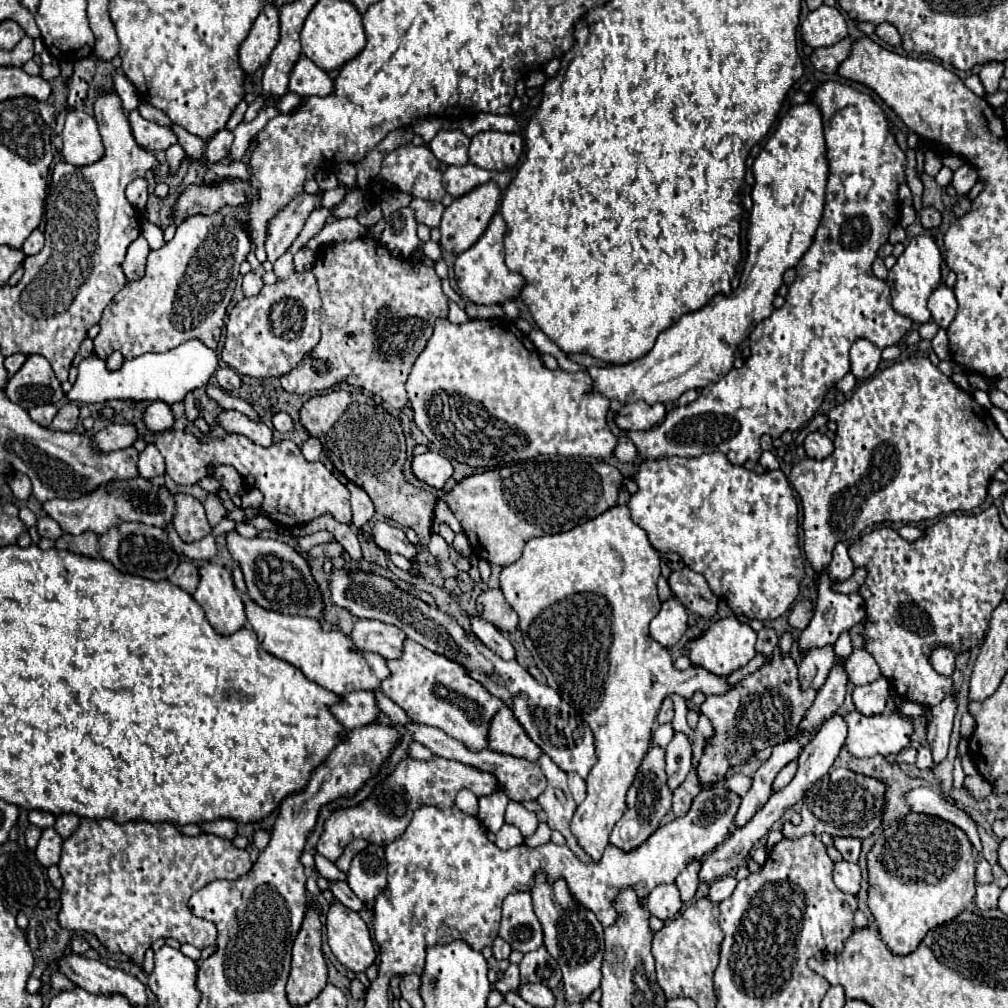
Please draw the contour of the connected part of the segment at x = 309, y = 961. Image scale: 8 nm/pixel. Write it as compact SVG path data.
M313 905L305 915L305 921L293 945L293 965L291 965L289 981L285 987L287 999L295 1007L307 1005L311 999L315 999L323 991L325 985L327 985L327 965L325 965L325 957L321 951L321 921L319 921L317 905Z

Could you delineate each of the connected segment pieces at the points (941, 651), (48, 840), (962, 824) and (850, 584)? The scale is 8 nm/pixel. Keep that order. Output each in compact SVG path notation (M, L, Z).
M939 647L931 653L931 665L939 675L951 675L955 671L955 653L947 647Z
M43 829L43 835L35 849L39 863L45 867L57 865L59 857L61 857L61 845L63 845L63 839L59 837L59 833L55 829Z
M917 787L917 789L907 791L903 797L905 797L905 801L907 801L907 805L911 807L913 813L935 815L935 817L941 817L941 819L953 823L955 827L963 829L965 835L969 837L969 841L973 843L975 851L977 853L981 851L981 841L979 841L979 835L977 835L975 821L965 811L961 811L959 807L955 807L953 803L943 799L941 793L937 793L935 789L929 789L929 787Z
M855 569L855 573L847 579L847 581L841 581L841 583L831 583L831 589L835 591L835 593L855 593L859 587L861 587L861 583L865 581L865 569Z

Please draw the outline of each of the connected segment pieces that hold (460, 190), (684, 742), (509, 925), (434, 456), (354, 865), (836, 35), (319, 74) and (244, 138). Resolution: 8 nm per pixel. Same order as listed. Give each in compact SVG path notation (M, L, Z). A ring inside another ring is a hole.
M467 163L461 167L449 165L443 173L443 187L453 197L461 197L461 195L469 193L471 189L475 189L477 185L487 183L489 179L495 179L499 183L499 187L505 189L515 171L517 171L517 167L511 167L505 171L487 171L487 169L481 169L473 163Z
M675 733L671 743L665 749L665 771L667 771L667 785L669 789L677 789L687 773L693 769L693 747L683 733Z
M511 893L505 897L499 937L521 953L535 951L543 945L543 931L533 913L531 893Z
M435 451L415 455L411 469L419 481L427 483L433 489L441 489L445 485L445 481L453 475L451 461L439 453L435 453Z
M367 845L361 853L357 853L351 861L351 869L347 873L347 883L351 891L363 901L373 901L387 885L387 861L383 847Z
M823 3L801 23L801 37L813 49L821 45L835 45L837 41L847 37L845 17L839 13L837 7L829 7Z
M301 57L289 75L289 91L307 97L307 95L319 95L325 97L333 93L333 79L319 69L311 59Z
M273 107L261 109L261 113L259 113L251 123L239 123L239 125L235 127L235 131L233 131L233 133L235 133L235 141L233 141L231 153L229 153L231 161L241 161L241 159L243 159L243 155L245 155L245 151L249 149L249 143L253 141L253 137L255 137L255 135L267 125L267 121L273 119L277 113L279 113L279 111L273 109Z

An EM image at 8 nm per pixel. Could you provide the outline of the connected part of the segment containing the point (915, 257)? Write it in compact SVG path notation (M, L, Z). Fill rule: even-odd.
M919 235L911 239L905 251L897 257L897 263L893 265L887 277L887 283L891 287L891 297L893 297L893 309L899 315L905 315L915 323L927 323L931 319L931 313L927 309L927 299L941 281L941 261L943 261L941 251L931 235Z

